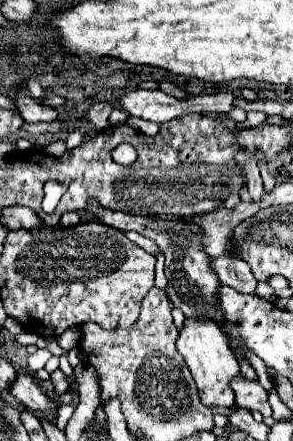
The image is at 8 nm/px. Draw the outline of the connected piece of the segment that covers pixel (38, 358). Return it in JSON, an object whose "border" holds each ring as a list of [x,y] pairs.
{"border":[[[36,350],[34,354],[30,354],[30,356],[28,356],[28,368],[30,368],[30,372],[36,372],[36,370],[44,368],[44,364],[48,362],[50,356],[52,356],[52,354],[50,354],[48,350]]]}

